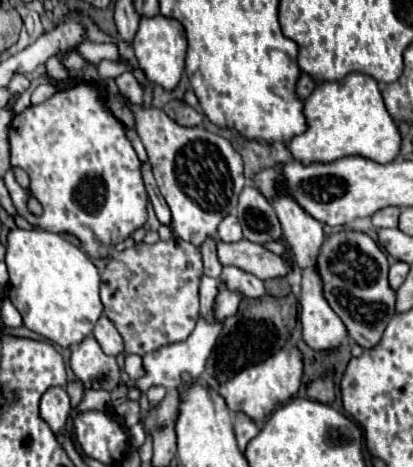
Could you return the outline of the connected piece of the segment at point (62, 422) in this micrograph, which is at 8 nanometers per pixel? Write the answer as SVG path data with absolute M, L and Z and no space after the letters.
M51 387L41 397L41 419L51 427L53 433L65 431L67 419L69 419L69 395L63 387Z

